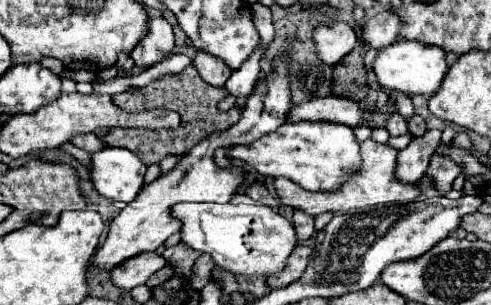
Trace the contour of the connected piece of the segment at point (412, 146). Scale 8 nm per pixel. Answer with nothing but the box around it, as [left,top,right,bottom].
[396,130,440,184]

